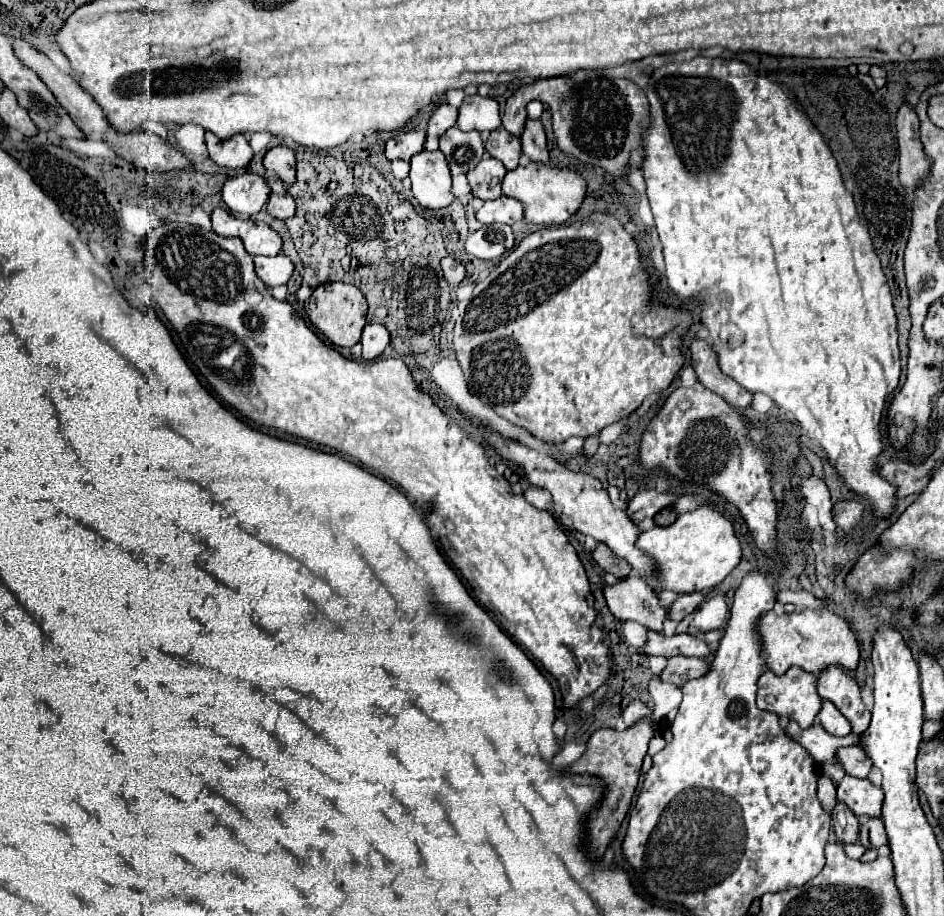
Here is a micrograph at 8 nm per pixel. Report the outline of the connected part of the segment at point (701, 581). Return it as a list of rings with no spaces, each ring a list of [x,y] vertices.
[[[709,505],[683,513],[669,527],[655,525],[643,531],[637,539],[637,547],[645,551],[657,563],[655,583],[661,589],[673,589],[677,593],[695,593],[717,587],[741,561],[741,543],[735,535],[733,523]]]

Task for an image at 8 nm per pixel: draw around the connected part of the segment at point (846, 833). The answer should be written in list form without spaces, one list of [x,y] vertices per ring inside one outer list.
[[[837,803],[833,809],[833,827],[841,843],[857,843],[859,839],[859,819],[847,809],[845,803]]]

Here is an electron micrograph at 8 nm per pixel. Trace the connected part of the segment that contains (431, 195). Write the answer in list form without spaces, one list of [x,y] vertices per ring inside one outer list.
[[[421,151],[411,159],[409,179],[415,199],[427,209],[443,209],[453,201],[451,173],[441,151]]]

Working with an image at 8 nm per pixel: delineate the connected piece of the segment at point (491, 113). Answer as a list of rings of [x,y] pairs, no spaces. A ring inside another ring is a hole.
[[[471,95],[465,97],[459,107],[459,129],[475,129],[475,131],[495,131],[501,125],[499,103],[491,97]]]

